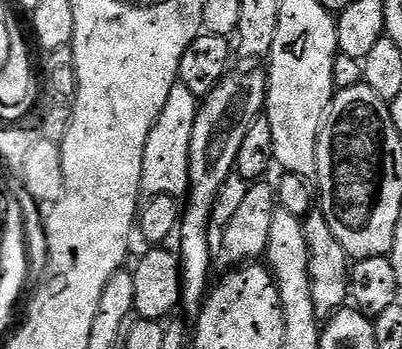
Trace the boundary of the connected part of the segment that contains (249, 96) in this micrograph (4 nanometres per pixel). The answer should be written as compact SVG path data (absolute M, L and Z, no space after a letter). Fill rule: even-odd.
M242 70L231 72L205 100L199 105L198 115L194 121L192 130L192 148L190 149L190 188L188 199L190 203L185 203L180 214L180 237L177 239L177 249L180 251L180 265L182 268L182 297L180 299L181 309L187 310L191 316L201 313L203 303L206 301L208 291L211 289L210 282L210 262L212 266L212 246L210 250L210 230L212 231L212 219L214 217L214 205L218 199L220 188L230 175L235 173L238 157L240 156L240 144L244 144L244 136L248 133L248 128L257 118L263 117L266 108L266 83L267 75L258 70Z

